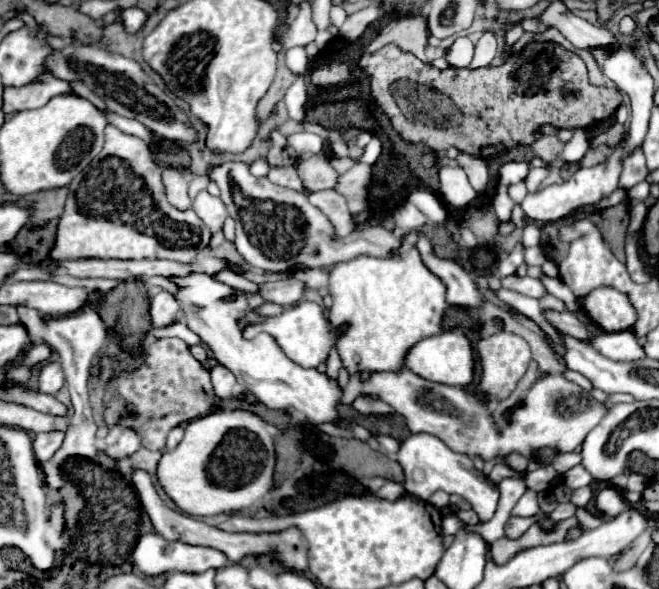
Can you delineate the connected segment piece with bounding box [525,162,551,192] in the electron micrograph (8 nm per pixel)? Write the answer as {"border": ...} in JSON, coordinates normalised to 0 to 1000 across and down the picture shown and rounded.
{"border":[[[833,275],[830,282],[809,285],[809,289],[803,292],[803,299],[797,302],[797,309],[800,309],[800,323],[803,323],[803,326],[815,326],[815,316],[833,299],[833,289],[836,289],[836,275]]]}

